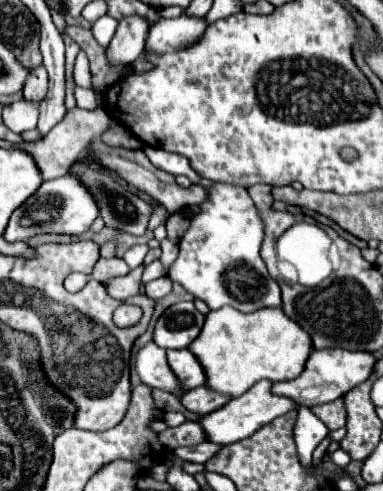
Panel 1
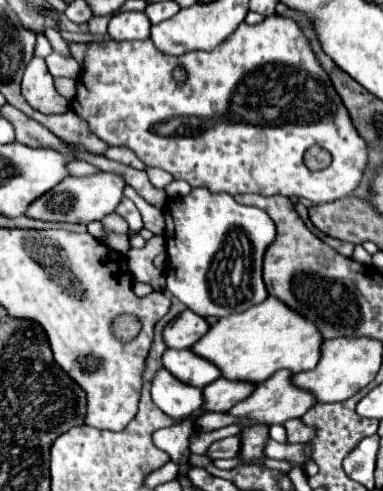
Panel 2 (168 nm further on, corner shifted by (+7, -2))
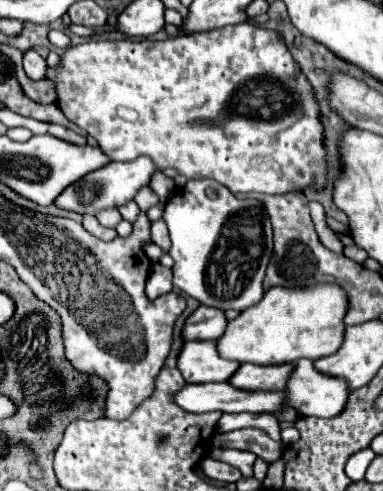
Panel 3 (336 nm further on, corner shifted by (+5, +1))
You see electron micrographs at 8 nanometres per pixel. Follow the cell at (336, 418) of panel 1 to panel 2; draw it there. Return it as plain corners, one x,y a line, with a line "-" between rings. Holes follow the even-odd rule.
289,419
285,423
287,429
287,443
307,443
313,439
313,427
305,427
301,419

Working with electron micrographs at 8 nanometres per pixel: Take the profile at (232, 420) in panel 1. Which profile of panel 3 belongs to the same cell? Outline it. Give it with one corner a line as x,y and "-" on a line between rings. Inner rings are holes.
299,360
289,382
287,382
287,398
289,404
303,416
317,416
317,418
335,418
347,404
349,396
349,384
343,382
341,378
333,378
327,374
321,374
315,366
313,360

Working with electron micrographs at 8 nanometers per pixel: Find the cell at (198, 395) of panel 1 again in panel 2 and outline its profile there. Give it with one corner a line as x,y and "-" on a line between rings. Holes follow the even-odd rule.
219,377
217,381
209,383
203,389
205,395
205,403
203,403
203,411
211,411
211,413
225,413
229,411
235,403
243,401
249,393
253,391
251,383
229,383
227,379

